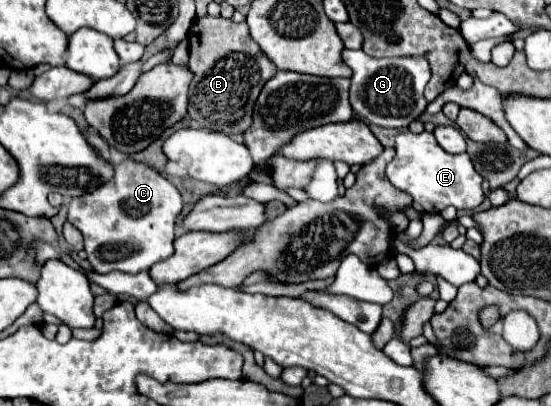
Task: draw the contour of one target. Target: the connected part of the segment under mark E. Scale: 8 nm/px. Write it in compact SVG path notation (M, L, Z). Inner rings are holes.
M399 132L395 142L397 154L387 166L387 178L393 186L407 192L415 204L421 204L425 212L441 212L447 206L455 206L457 210L473 210L483 202L483 176L473 168L467 152L457 156L445 152L429 132Z

